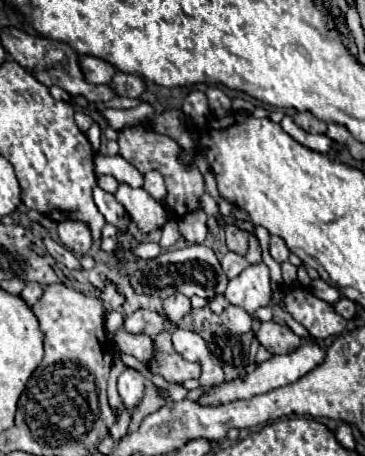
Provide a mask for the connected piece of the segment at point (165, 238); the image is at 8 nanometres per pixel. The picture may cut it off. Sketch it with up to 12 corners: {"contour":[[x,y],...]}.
{"contour":[[169,221],[163,227],[159,245],[169,249],[181,237],[177,223]]}

